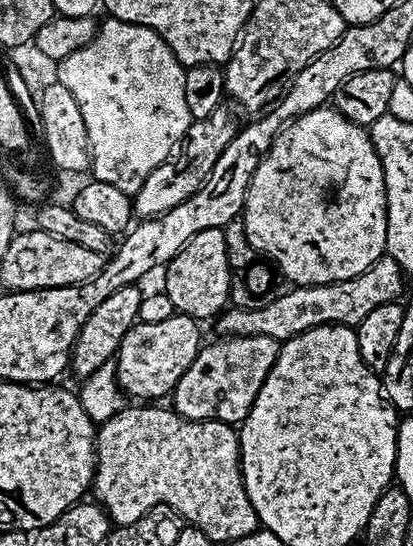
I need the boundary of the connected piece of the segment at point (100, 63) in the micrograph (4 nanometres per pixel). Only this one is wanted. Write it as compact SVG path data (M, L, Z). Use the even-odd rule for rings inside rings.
M110 18L106 20L106 23L104 21L101 23L98 35L84 48L80 48L80 52L72 52L72 56L68 56L62 62L57 63L56 70L58 70L57 81L62 82L64 88L68 88L68 92L72 92L72 96L76 96L76 104L80 104L80 116L84 116L84 128L88 128L91 153L90 170L92 171L93 181L113 184L115 188L120 188L120 192L131 196L137 194L138 189L144 184L144 180L148 180L150 173L161 162L167 161L175 153L176 147L185 138L186 130L190 127L192 119L188 112L188 103L184 101L186 70L182 63L176 60L172 48L168 48L168 44L164 44L164 40L152 28L137 26L119 18Z

